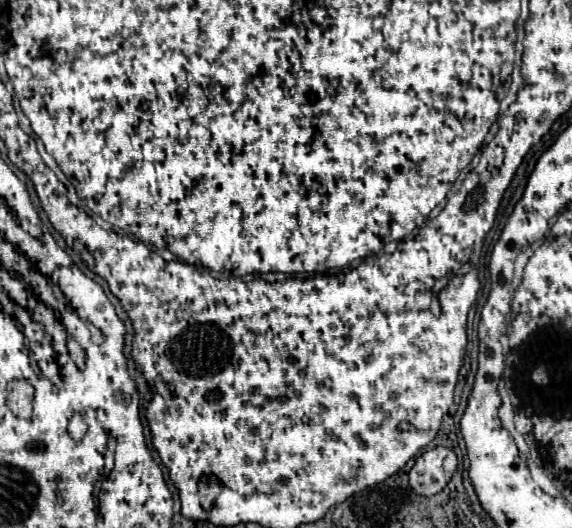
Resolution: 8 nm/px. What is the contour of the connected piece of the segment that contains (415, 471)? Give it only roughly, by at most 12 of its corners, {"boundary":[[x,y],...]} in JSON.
{"boundary":[[448,447],[424,451],[408,473],[418,495],[440,493],[456,471]]}

